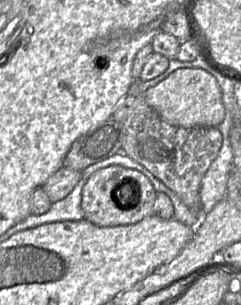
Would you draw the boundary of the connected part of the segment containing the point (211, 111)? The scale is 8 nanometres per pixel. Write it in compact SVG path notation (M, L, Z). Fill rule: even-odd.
M183 68L144 93L144 98L169 124L184 127L218 127L225 117L222 90L216 78L201 68Z

